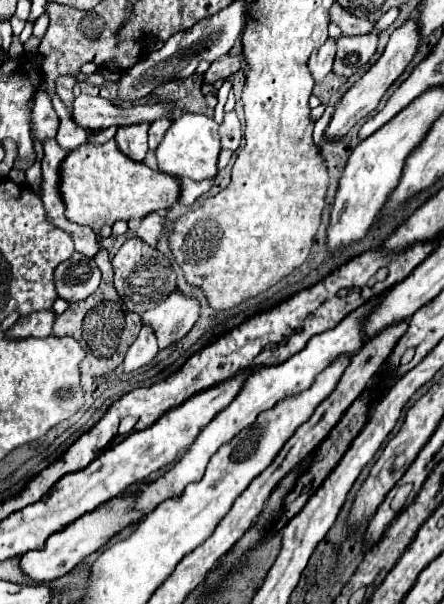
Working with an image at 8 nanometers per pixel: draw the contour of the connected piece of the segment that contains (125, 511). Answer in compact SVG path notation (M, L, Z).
M378 299L368 301L366 305L358 307L358 311L350 313L346 319L342 319L342 323L338 323L338 327L324 331L320 335L314 335L306 347L302 351L298 351L296 355L292 355L290 359L286 359L280 365L274 367L262 367L260 371L254 371L252 375L248 375L248 379L244 381L240 395L234 397L234 401L224 407L196 437L196 441L188 447L186 455L180 457L180 461L176 461L162 477L158 477L156 481L150 483L142 483L140 487L136 487L134 493L128 495L120 495L100 507L96 507L94 511L78 517L74 523L70 523L64 531L58 531L54 535L50 535L44 543L42 549L32 549L26 555L22 555L22 571L34 579L34 581L54 581L62 575L66 575L68 571L72 571L84 557L88 557L90 553L102 549L116 533L120 533L122 529L140 523L150 511L154 511L154 507L170 497L178 497L182 495L184 487L188 483L194 483L198 479L202 479L204 469L210 461L210 457L226 443L230 443L230 439L234 439L234 435L238 435L242 429L250 427L254 423L254 419L258 417L258 413L274 407L276 403L280 403L282 399L302 393L306 391L318 373L322 373L338 355L342 353L356 353L362 347L362 321L366 315L366 311L370 311L374 305L378 303Z

